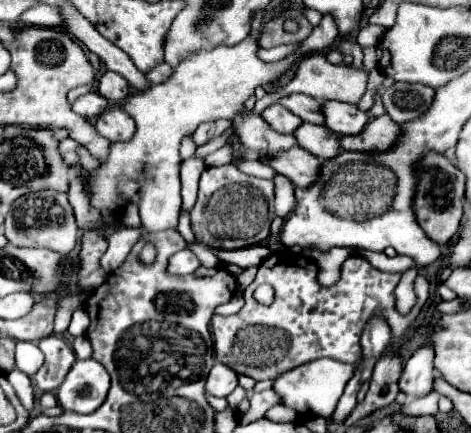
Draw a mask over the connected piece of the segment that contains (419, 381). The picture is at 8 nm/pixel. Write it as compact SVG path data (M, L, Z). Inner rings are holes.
M418 348L400 376L400 390L408 396L426 396L434 388L434 350Z

